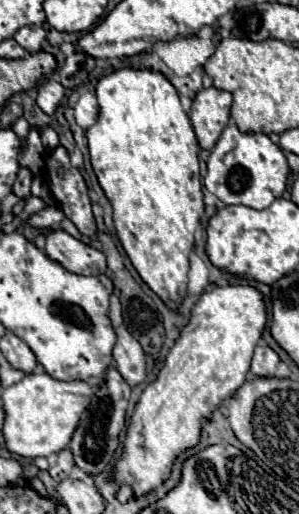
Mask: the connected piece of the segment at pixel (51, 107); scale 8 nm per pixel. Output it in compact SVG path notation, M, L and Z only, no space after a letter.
M49 78L47 82L43 82L39 86L39 94L37 94L37 106L47 114L47 116L53 116L57 106L61 104L65 96L65 88L55 80L55 78Z

